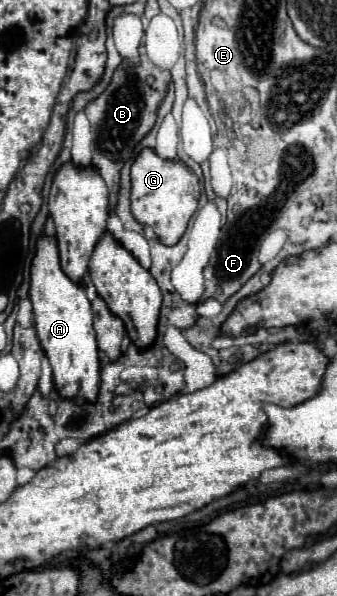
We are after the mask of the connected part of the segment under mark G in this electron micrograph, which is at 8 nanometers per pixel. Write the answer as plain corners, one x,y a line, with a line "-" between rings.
143,150
131,166
131,214
141,226
149,226
165,246
175,246
187,230
199,204
199,180
179,160
163,160
153,150

